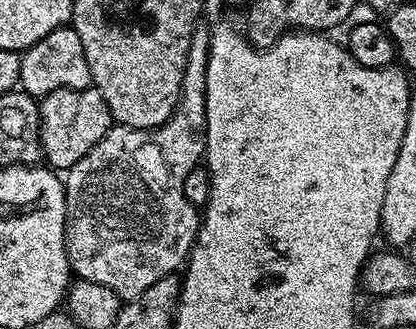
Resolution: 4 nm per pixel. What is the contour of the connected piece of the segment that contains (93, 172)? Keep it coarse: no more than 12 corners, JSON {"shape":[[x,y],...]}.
{"shape":[[210,26],[154,129],[113,128],[64,174],[65,250],[127,302],[186,264]]}

